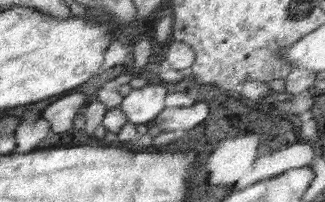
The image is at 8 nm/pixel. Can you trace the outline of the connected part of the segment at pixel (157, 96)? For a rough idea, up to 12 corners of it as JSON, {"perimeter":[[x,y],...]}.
{"perimeter":[[156,82],[131,89],[120,108],[130,124],[154,120],[170,87]]}

